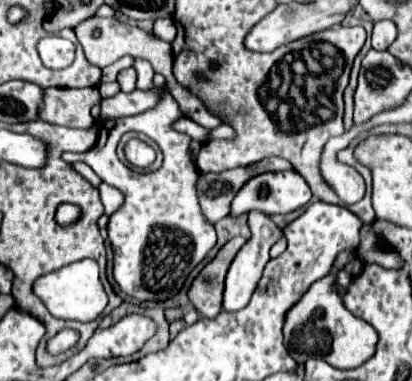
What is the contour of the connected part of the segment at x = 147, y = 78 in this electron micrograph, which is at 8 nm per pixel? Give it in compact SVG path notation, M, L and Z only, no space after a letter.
M136 58L136 64L142 64L142 68L136 68L136 70L138 70L138 76L140 76L140 88L142 88L142 90L152 88L154 70L152 70L150 62L146 62L146 60L142 60L142 58Z

